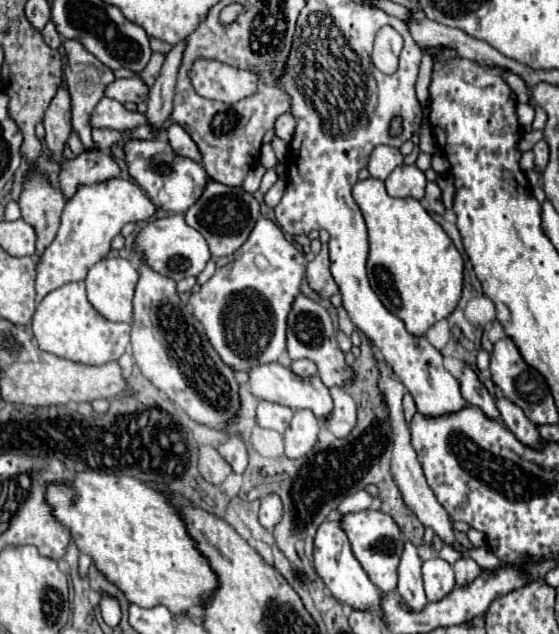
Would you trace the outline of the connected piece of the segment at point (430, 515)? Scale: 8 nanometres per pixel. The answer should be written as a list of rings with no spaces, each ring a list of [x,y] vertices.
[[[378,363],[380,367],[380,389],[384,393],[384,399],[386,399],[386,405],[388,405],[388,411],[390,411],[390,423],[392,423],[392,433],[394,433],[394,453],[392,453],[392,475],[394,475],[394,481],[402,493],[402,499],[404,503],[416,513],[416,517],[430,529],[436,531],[436,535],[440,535],[446,543],[450,545],[458,545],[454,543],[454,531],[452,531],[452,521],[450,521],[450,515],[446,513],[446,509],[438,503],[438,499],[434,497],[432,489],[428,487],[426,483],[426,477],[422,473],[422,465],[414,453],[414,447],[410,443],[410,429],[404,421],[404,413],[402,413],[402,397],[404,397],[404,385],[392,377],[392,371],[384,365],[384,363]]]

